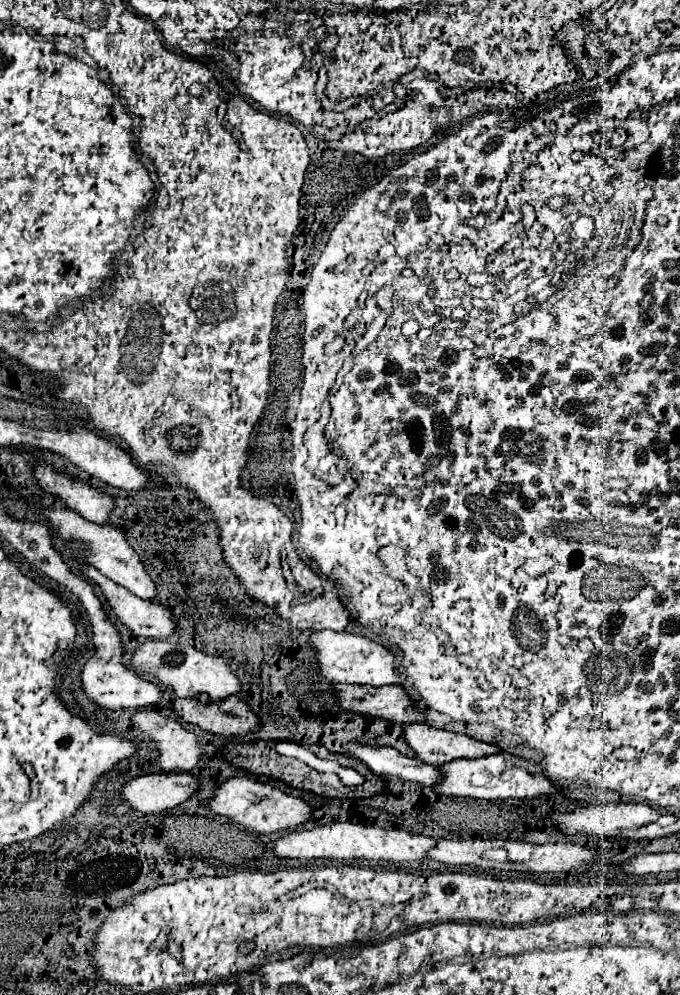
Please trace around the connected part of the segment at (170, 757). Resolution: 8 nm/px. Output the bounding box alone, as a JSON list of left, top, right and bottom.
[133,710,203,772]

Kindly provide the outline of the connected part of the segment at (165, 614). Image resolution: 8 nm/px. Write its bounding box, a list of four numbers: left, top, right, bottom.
[81,566,177,640]

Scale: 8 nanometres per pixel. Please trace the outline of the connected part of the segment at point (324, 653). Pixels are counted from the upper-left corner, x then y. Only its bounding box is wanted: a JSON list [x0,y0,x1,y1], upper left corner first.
[311,630,403,686]

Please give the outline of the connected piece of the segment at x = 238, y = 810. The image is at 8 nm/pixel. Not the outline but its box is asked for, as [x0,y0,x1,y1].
[209,778,313,834]

